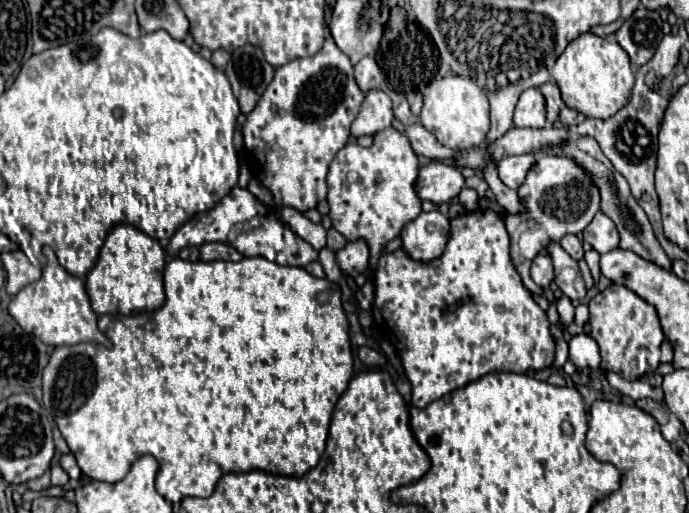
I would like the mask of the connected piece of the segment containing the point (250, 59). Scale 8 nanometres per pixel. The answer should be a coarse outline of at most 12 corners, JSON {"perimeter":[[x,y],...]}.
{"perimeter":[[257,46],[231,54],[225,74],[243,114],[273,80]]}

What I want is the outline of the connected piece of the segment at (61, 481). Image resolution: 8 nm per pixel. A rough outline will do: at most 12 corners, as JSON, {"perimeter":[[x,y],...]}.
{"perimeter":[[61,466],[51,468],[51,484],[67,486],[67,472]]}

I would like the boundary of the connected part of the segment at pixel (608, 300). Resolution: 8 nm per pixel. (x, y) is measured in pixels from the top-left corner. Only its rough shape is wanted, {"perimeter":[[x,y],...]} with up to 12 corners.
{"perimeter":[[611,284],[589,302],[601,368],[637,380],[661,364],[657,310]]}

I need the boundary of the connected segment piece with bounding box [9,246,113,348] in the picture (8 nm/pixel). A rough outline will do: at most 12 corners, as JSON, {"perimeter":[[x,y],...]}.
{"perimeter":[[55,252],[43,276],[19,290],[9,314],[51,346],[95,342],[83,280]]}

